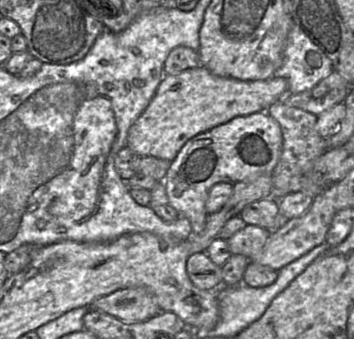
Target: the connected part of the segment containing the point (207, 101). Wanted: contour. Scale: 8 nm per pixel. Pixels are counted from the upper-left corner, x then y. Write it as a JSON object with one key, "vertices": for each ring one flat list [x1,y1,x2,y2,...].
{"vertices":[[199,65,174,75,164,75,150,103,129,128,127,147,138,156,153,156,172,161,182,146,191,138,207,132,238,116,246,116,267,109,272,103,282,99,287,93,288,83,283,77,272,76,266,80,242,81,220,77]]}

